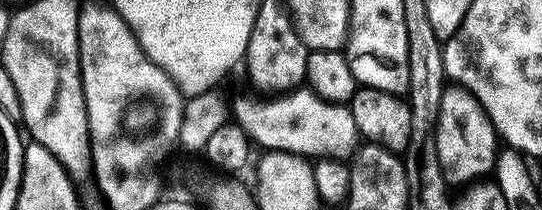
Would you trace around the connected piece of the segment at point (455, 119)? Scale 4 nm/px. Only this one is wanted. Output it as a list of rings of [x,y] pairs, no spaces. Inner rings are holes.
[[[448,86],[441,93],[434,139],[440,169],[443,170],[444,179],[449,185],[456,186],[460,183],[463,185],[465,182],[475,181],[477,178],[485,177],[482,175],[486,172],[491,173],[495,169],[498,133],[484,107],[465,88]]]

